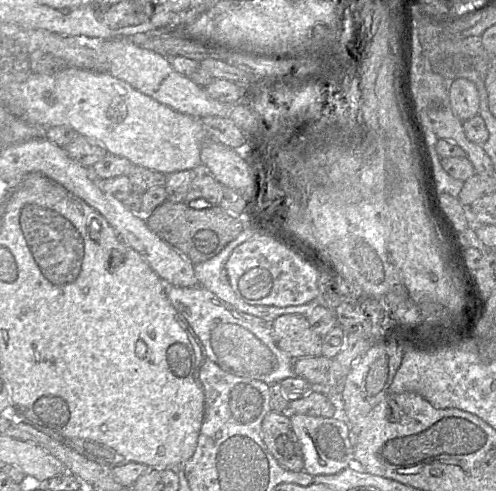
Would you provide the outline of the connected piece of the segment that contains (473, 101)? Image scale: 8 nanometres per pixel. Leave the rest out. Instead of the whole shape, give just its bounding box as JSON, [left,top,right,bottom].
[448,78,479,121]

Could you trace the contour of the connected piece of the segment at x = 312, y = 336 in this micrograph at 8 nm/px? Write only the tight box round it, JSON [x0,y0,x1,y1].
[271,314,322,359]

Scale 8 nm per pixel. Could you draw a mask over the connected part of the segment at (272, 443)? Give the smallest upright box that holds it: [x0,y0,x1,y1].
[261,410,303,472]

